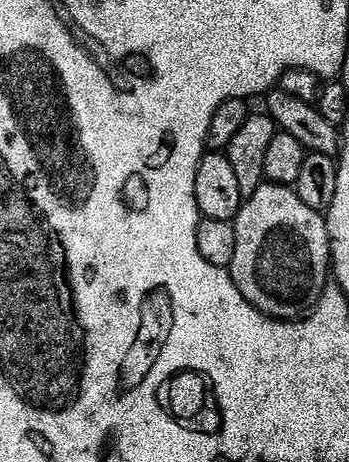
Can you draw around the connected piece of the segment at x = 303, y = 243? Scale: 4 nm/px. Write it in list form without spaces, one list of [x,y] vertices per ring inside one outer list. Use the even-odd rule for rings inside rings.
[[[264,180],[257,192],[244,201],[234,224],[237,249],[229,269],[241,296],[271,318],[299,320],[310,314],[332,273],[326,217],[309,208],[292,187]]]

